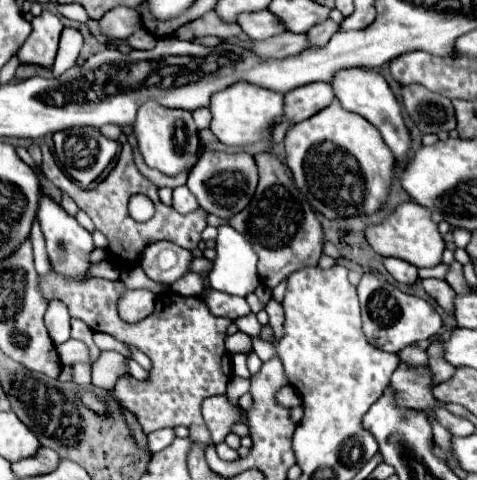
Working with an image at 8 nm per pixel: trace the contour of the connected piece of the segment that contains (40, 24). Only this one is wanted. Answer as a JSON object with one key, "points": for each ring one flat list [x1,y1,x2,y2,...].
{"points":[[43,11,39,17,33,17,31,25,33,25,33,31,17,53,19,63,53,67,63,23,59,21,57,15]]}

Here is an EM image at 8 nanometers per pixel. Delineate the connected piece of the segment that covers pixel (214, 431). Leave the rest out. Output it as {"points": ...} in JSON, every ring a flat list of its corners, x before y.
{"points":[[225,395,209,397,203,401,203,419,211,431,213,443,225,441,233,423,241,419,241,409,233,407]]}

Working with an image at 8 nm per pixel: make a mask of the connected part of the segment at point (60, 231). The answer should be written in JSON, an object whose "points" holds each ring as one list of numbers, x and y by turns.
{"points":[[41,199,39,205,39,223,45,235,45,243,47,243,47,255,49,261,53,265,53,271,63,275,65,279,73,279,73,281,85,281,87,279,87,271,91,267,91,251,95,249,91,233,85,231,73,217,69,217,61,205,57,205,53,199]]}

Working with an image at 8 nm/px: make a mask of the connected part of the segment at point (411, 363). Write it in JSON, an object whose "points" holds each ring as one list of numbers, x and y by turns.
{"points":[[419,345,403,347,403,351,397,353,397,357,399,357,399,363,405,363,407,367,427,367,429,365,427,349,421,349]]}

